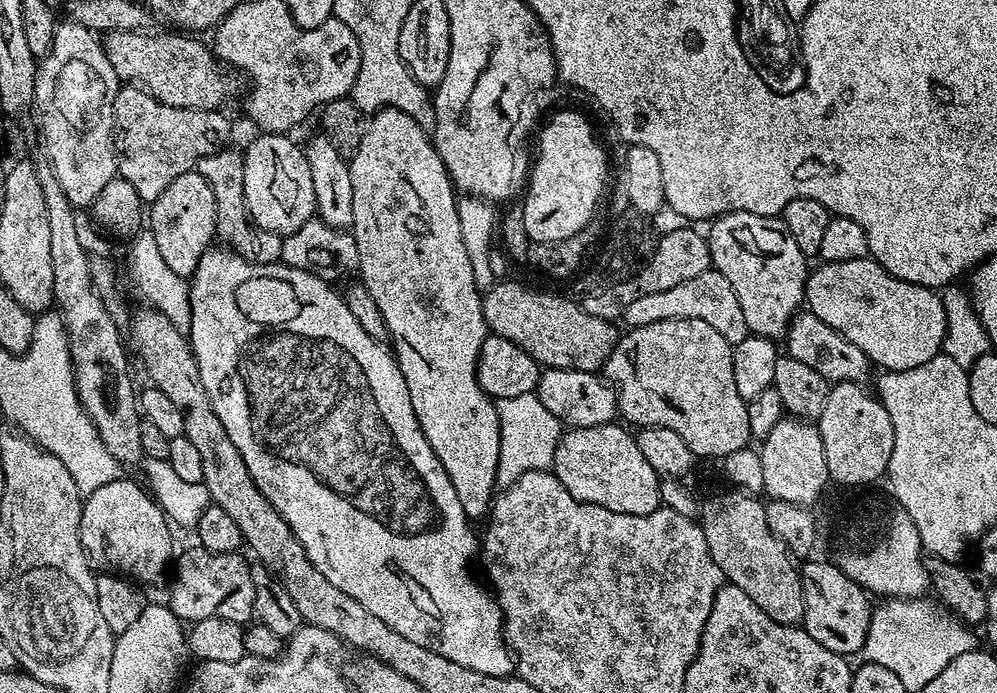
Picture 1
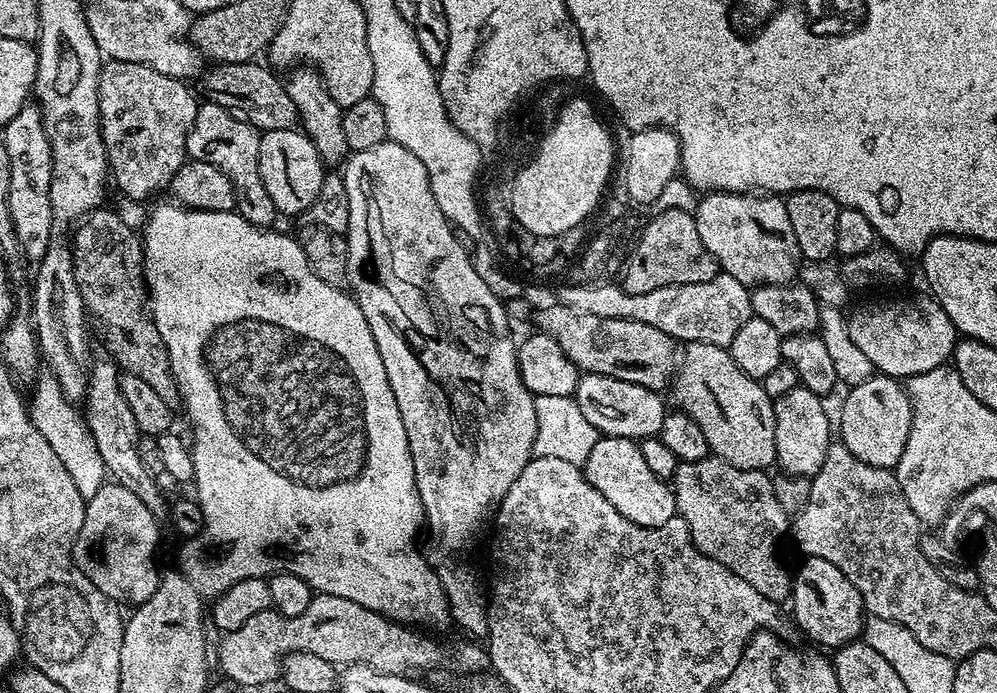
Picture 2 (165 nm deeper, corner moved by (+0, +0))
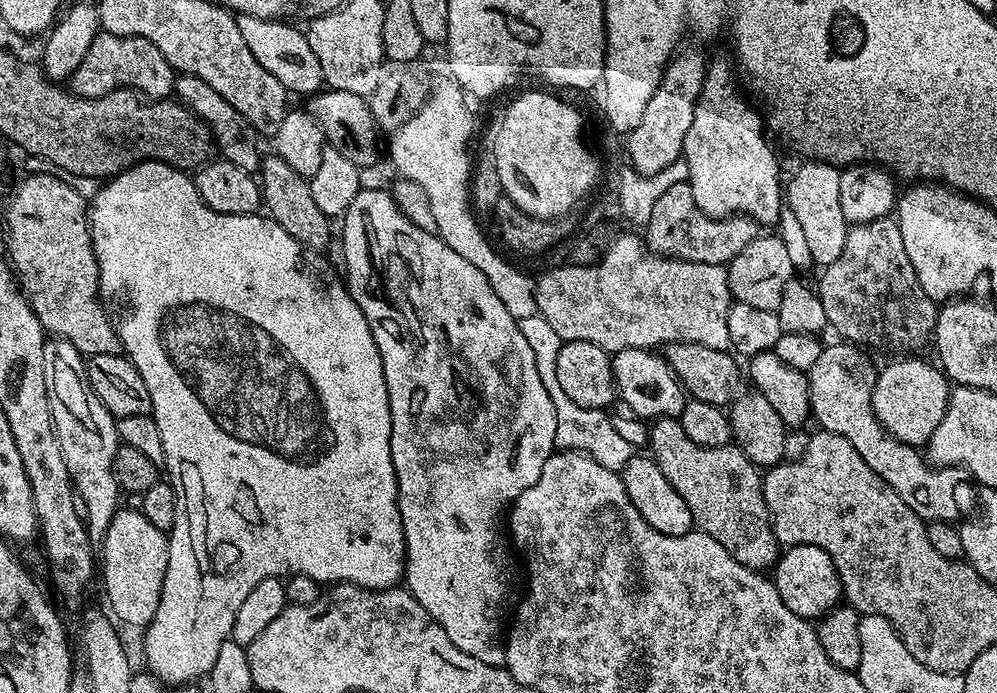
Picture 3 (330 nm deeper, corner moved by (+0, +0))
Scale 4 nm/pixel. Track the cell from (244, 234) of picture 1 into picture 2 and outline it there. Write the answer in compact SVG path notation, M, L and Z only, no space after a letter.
M204 102L196 109L196 121L186 138L186 156L189 160L210 162L218 166L226 178L236 187L235 211L239 212L246 222L268 230L278 219L278 213L266 186L262 186L262 170L258 162L261 133L253 128L247 120L241 118L233 109L224 108L221 104Z

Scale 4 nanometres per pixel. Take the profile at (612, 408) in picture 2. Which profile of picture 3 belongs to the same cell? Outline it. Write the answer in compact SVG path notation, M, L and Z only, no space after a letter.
M627 348L611 353L612 374L616 383L619 403L624 403L629 413L645 422L655 422L661 416L679 418L686 393L663 355L647 348Z

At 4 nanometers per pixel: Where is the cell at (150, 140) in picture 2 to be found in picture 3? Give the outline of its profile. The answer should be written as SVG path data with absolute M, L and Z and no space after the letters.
M101 31L94 42L90 42L90 50L86 50L86 58L82 58L78 70L74 70L70 91L73 96L93 100L125 86L139 90L148 98L168 98L174 92L174 70L154 42L146 42L146 38L137 36L119 36Z

